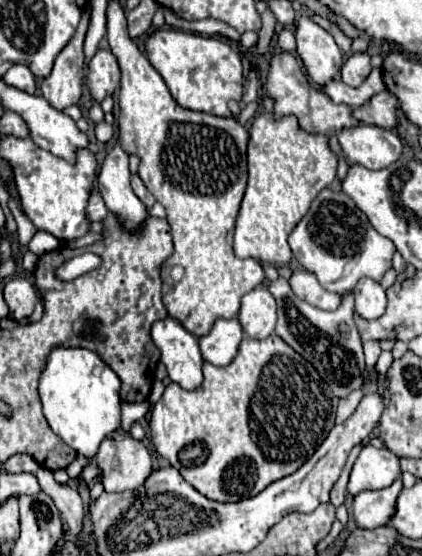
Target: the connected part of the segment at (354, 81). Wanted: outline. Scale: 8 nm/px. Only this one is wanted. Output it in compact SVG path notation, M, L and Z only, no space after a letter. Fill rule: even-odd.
M355 53L343 63L341 81L351 85L351 87L357 87L357 85L361 85L361 81L365 81L369 71L371 71L369 55L367 53Z

